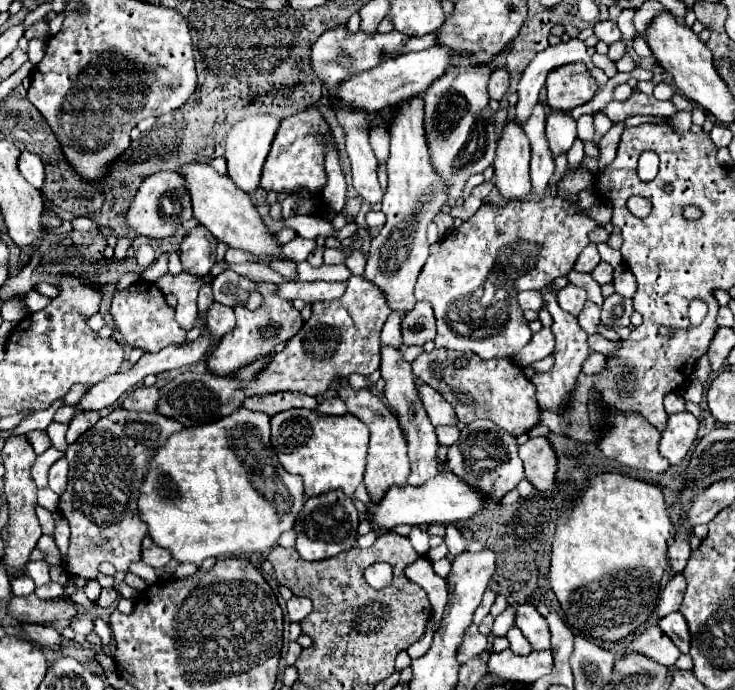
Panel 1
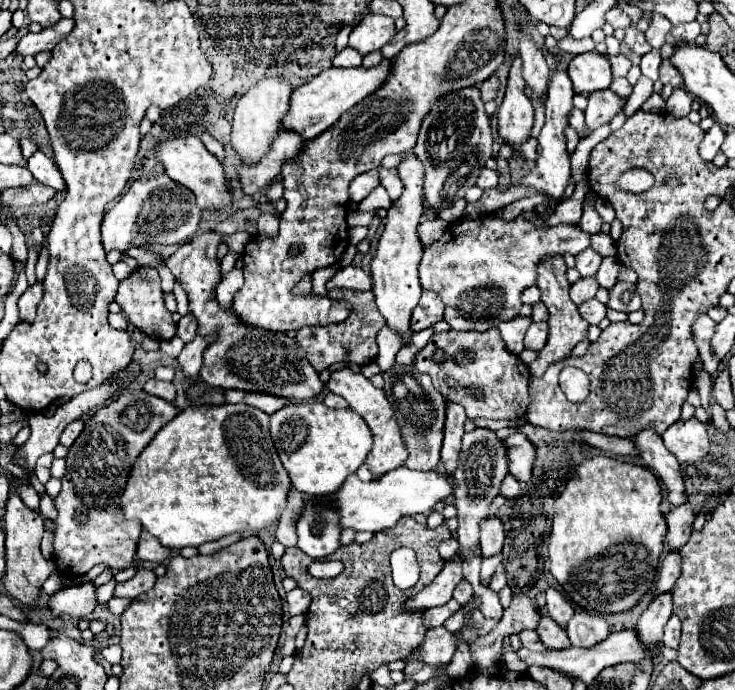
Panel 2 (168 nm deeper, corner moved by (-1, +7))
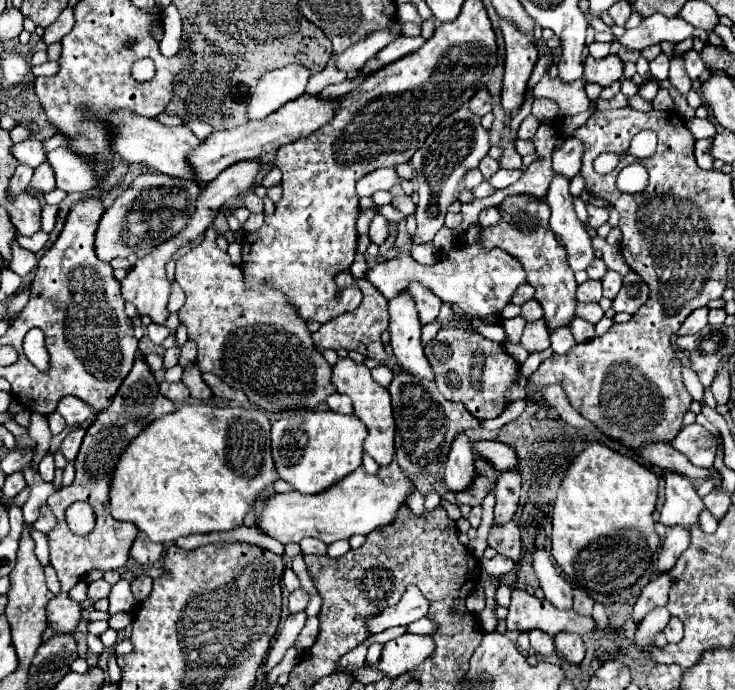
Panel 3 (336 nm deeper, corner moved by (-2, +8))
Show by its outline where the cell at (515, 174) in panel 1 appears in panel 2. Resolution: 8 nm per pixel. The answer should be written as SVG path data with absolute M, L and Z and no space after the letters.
M515 55L509 71L505 99L497 113L499 135L505 143L513 145L515 149L519 149L521 143L529 139L533 127L533 105L529 97L523 93L523 89L525 89L525 81L521 77L521 59L519 55Z

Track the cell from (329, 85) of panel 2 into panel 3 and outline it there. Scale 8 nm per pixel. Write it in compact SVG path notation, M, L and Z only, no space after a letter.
M302 94L296 100L290 100L282 108L278 108L278 112L274 112L274 116L266 116L266 120L250 120L232 130L214 130L212 136L194 150L194 156L190 156L190 164L194 164L194 168L198 168L198 178L206 184L206 182L214 180L224 168L228 168L234 162L250 160L250 158L274 152L282 144L310 136L336 114L338 100L340 98L324 100L320 94Z

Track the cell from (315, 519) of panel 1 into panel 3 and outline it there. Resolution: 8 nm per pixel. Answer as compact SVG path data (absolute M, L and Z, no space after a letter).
M304 538L302 542L300 542L300 548L302 548L302 554L316 554L316 556L322 556L322 554L326 554L326 544L324 542L320 542L320 540L316 540L316 538Z

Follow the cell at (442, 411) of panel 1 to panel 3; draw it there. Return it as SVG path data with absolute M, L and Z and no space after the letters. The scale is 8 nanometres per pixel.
M460 432L450 448L448 462L444 468L444 482L450 490L462 490L470 484L470 476L474 476L474 456L472 444L464 432Z

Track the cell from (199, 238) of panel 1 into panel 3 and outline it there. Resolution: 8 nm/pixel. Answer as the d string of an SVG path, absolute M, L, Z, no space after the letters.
M208 228L204 232L204 240L176 260L176 282L186 294L186 302L178 310L178 316L180 322L184 322L188 328L188 338L198 346L198 368L202 372L212 372L232 388L246 392L248 400L260 410L280 412L316 408L326 400L326 396L336 392L336 388L330 382L332 368L328 366L324 356L314 350L306 322L296 316L282 292L272 292L272 288L246 292L242 270L230 260L228 252L218 248L216 236L216 230Z

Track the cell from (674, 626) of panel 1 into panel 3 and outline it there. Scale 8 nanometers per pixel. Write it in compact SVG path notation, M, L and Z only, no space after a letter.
M672 618L672 620L668 622L666 630L664 630L668 642L680 642L680 640L682 640L682 632L684 632L684 630L682 630L682 622L680 622L678 618Z

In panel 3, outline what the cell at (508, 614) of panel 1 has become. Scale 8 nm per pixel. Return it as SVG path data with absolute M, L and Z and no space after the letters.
M514 588L506 628L512 632L530 632L538 628L550 636L556 632L574 632L582 636L592 632L594 620L578 616L572 610L556 610L548 600L538 600L534 594Z

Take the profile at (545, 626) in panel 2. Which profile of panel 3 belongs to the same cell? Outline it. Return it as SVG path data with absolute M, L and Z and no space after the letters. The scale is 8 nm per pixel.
M558 632L554 636L554 644L556 644L556 650L560 650L560 654L570 662L570 664L580 664L582 658L584 658L584 642L578 634L572 634L572 632Z

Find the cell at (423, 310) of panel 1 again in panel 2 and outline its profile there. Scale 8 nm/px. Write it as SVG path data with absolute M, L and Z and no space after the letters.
M423 291L411 317L411 331L423 331L443 319L443 301L433 291Z

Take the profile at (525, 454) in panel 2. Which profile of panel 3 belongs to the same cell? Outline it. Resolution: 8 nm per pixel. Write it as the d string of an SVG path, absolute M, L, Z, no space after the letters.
M482 440L478 442L478 452L482 452L482 456L486 456L486 460L490 460L490 464L494 464L494 468L500 472L518 468L518 454L510 444L498 440Z

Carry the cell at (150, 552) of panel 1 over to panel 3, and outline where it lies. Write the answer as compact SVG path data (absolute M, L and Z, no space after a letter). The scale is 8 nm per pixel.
M140 532L130 548L130 556L140 562L142 566L152 566L156 564L164 554L164 546L162 544L154 544L148 536L144 536L144 532Z

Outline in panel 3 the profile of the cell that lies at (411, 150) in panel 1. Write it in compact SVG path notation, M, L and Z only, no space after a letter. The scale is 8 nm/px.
M402 290L398 296L388 300L388 314L390 314L390 344L394 350L396 360L412 374L422 378L434 378L432 368L424 356L420 344L420 320L416 314L416 304L408 290Z

